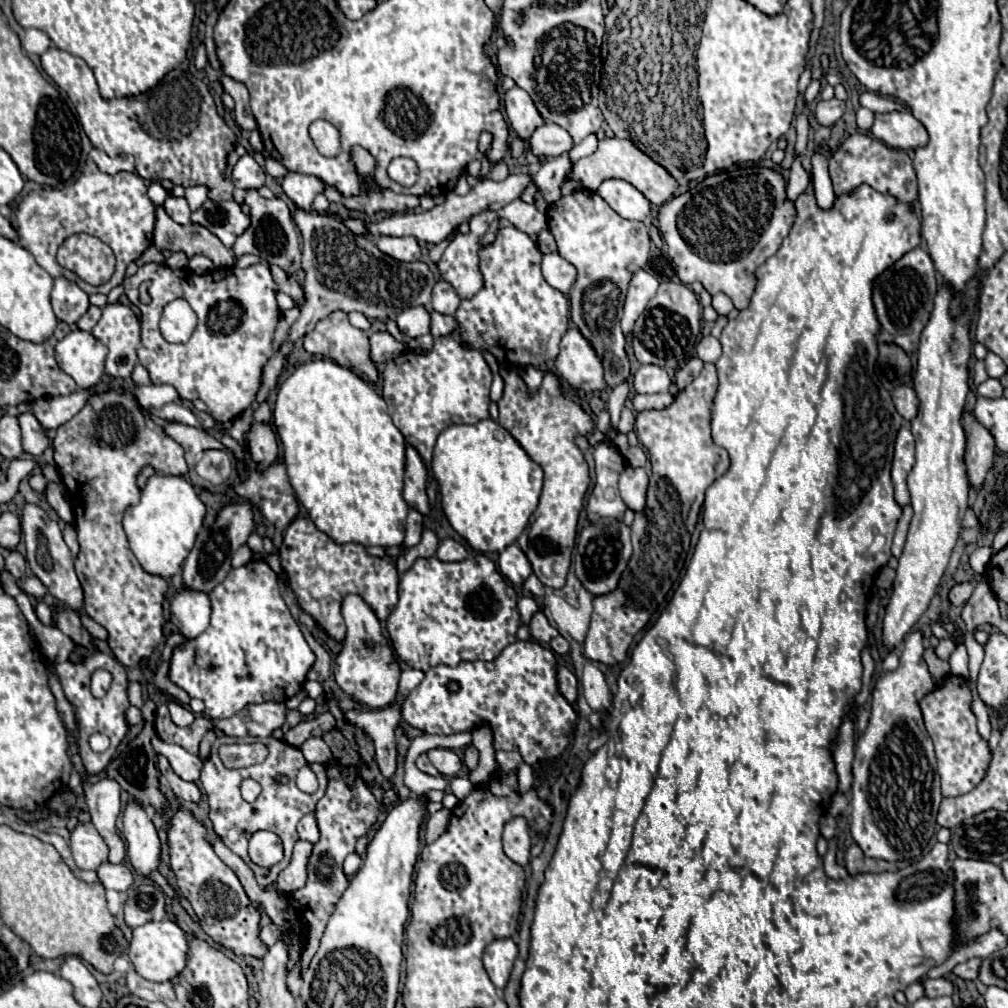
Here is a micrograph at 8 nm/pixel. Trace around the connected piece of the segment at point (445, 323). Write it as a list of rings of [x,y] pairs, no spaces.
[[[429,310],[429,316],[431,316],[431,336],[433,338],[439,338],[439,336],[447,336],[455,330],[455,318],[453,316],[445,316],[445,314],[439,314],[439,312],[433,312]]]

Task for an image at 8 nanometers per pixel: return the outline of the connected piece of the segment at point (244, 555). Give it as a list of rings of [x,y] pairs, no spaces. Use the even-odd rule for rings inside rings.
[[[243,544],[243,546],[235,552],[235,556],[233,556],[233,566],[243,566],[243,564],[251,562],[251,558],[253,558],[251,548],[249,548],[247,544]]]

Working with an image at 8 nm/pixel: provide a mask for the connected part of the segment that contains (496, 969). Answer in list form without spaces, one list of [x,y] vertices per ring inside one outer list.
[[[511,938],[491,942],[483,952],[483,966],[497,988],[505,988],[513,962],[517,958],[517,946]]]

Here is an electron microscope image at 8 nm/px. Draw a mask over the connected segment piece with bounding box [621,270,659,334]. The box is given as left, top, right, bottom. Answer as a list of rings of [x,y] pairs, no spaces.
[[[637,270],[631,278],[631,284],[629,284],[629,292],[627,292],[627,298],[625,298],[625,308],[623,308],[623,318],[621,318],[621,326],[623,326],[623,332],[629,334],[635,320],[641,316],[641,312],[645,310],[647,302],[655,296],[657,292],[657,278],[647,274],[645,270]]]

